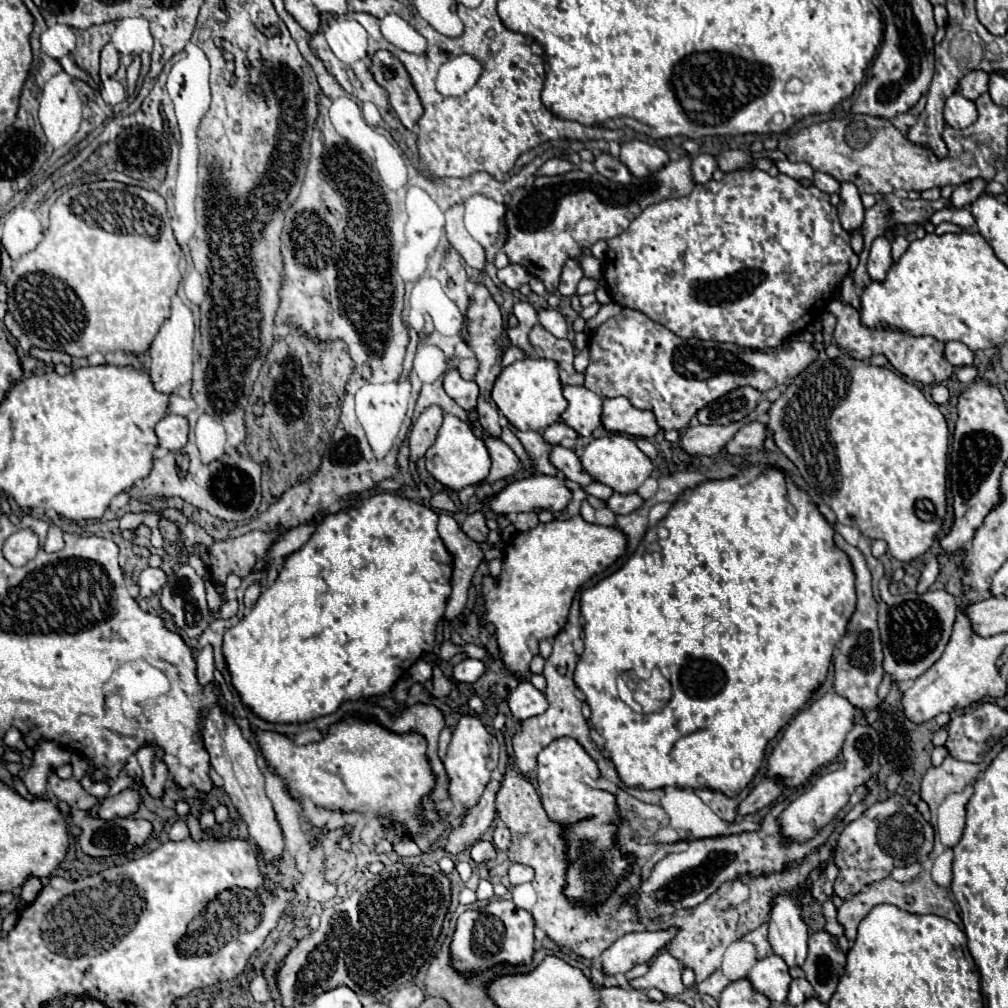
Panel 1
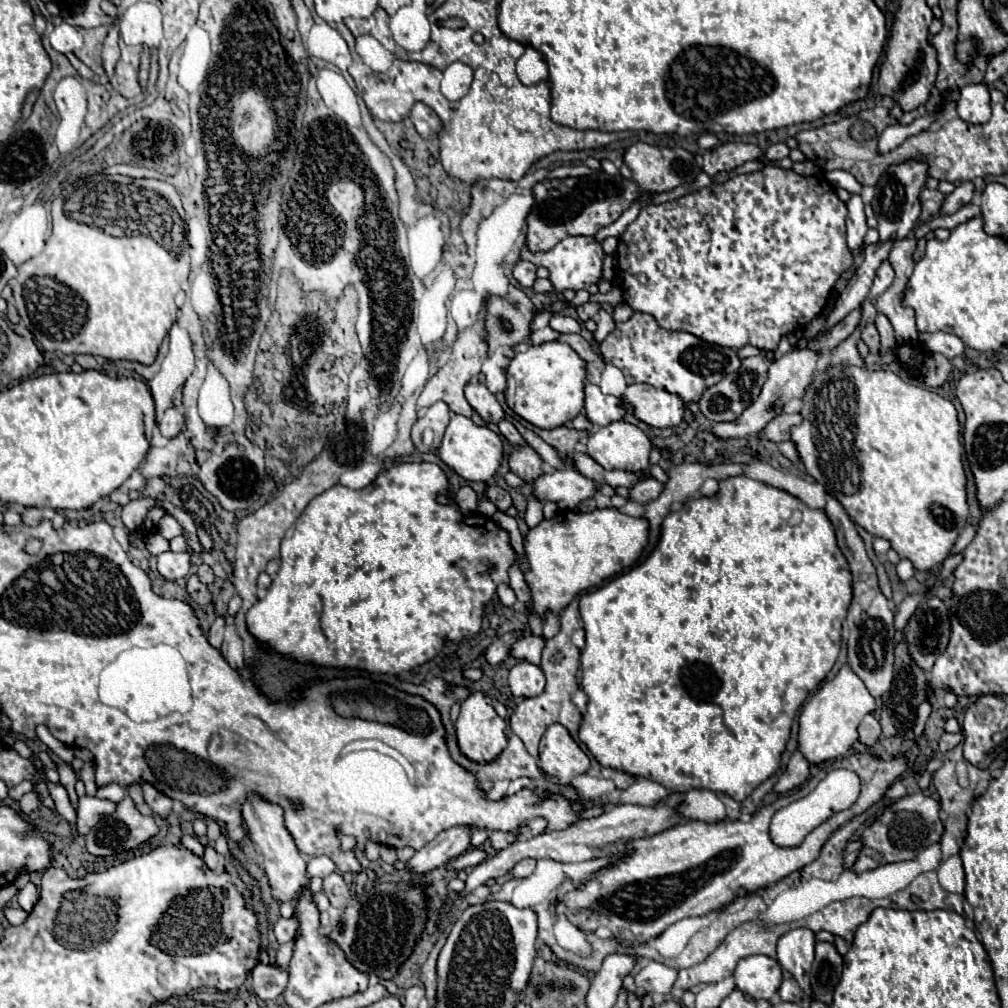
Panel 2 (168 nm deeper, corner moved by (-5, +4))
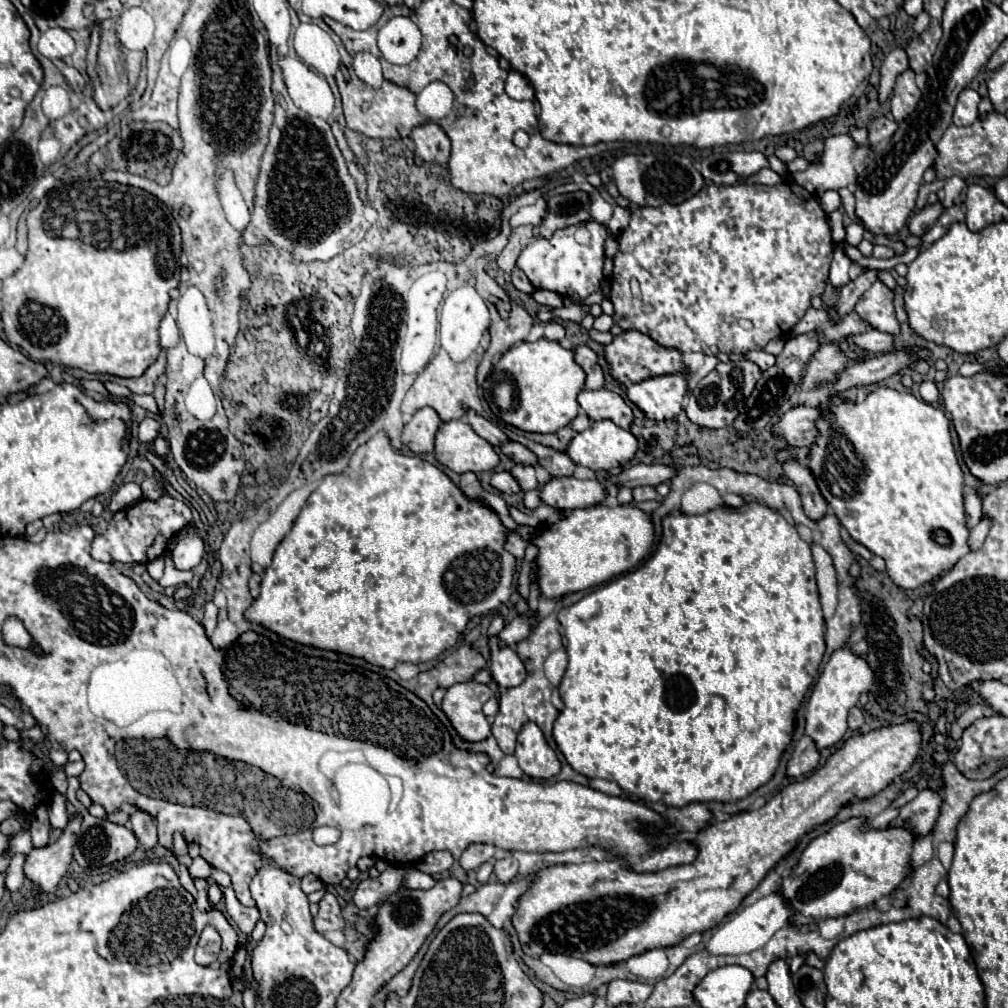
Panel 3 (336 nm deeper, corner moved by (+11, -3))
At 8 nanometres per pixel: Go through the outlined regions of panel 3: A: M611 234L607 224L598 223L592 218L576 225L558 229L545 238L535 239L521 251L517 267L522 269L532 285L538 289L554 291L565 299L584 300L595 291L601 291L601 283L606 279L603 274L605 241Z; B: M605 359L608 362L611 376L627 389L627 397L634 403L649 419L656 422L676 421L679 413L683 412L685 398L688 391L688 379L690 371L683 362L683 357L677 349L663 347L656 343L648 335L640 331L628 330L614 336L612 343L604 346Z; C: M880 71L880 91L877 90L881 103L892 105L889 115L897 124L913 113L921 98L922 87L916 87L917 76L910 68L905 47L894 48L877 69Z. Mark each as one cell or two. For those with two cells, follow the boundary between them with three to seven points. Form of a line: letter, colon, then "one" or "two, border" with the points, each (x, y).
A: one
B: two, border (689, 374), (682, 371), (666, 372), (647, 376), (625, 385)
C: two, border (910, 70), (905, 70), (895, 80), (887, 103)

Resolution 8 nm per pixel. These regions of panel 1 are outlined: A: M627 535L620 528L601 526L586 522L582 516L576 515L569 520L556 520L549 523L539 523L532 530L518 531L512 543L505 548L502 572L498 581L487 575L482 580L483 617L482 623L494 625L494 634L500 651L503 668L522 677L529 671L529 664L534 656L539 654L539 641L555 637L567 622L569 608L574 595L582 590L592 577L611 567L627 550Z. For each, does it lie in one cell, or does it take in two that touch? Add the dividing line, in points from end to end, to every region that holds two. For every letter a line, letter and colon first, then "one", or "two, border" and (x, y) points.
A: one

